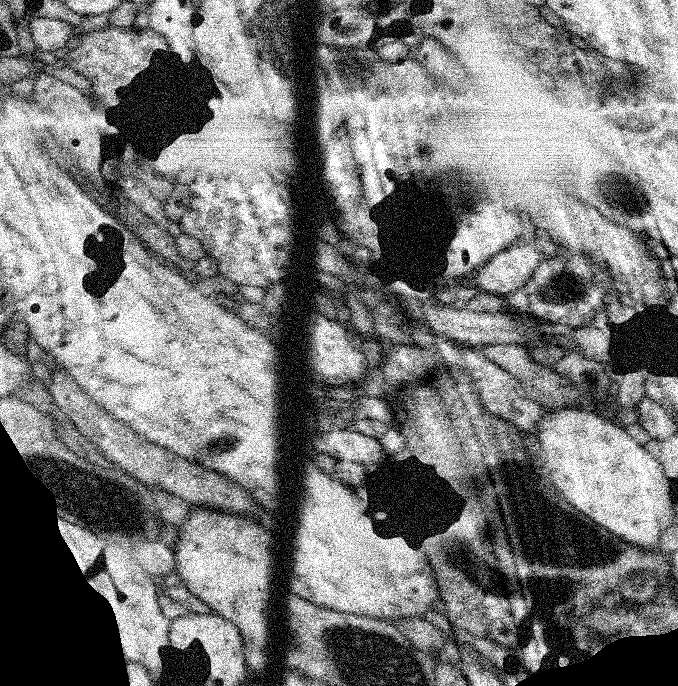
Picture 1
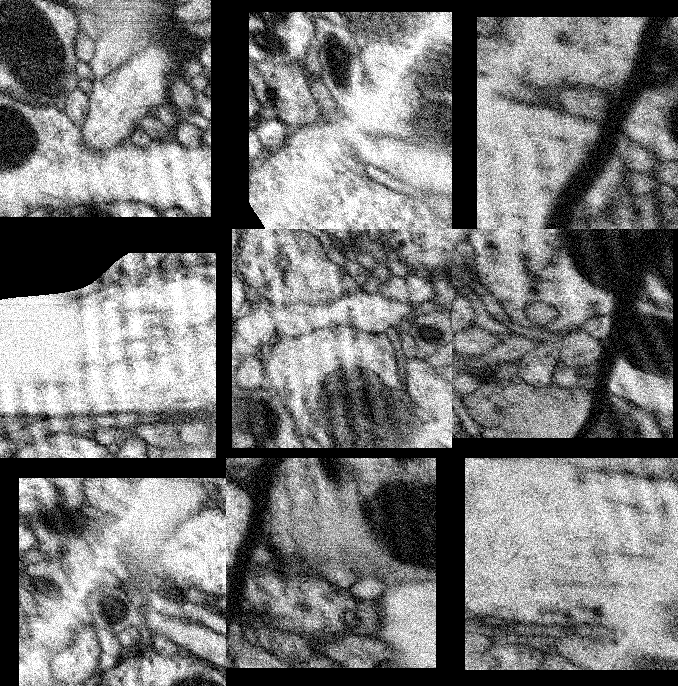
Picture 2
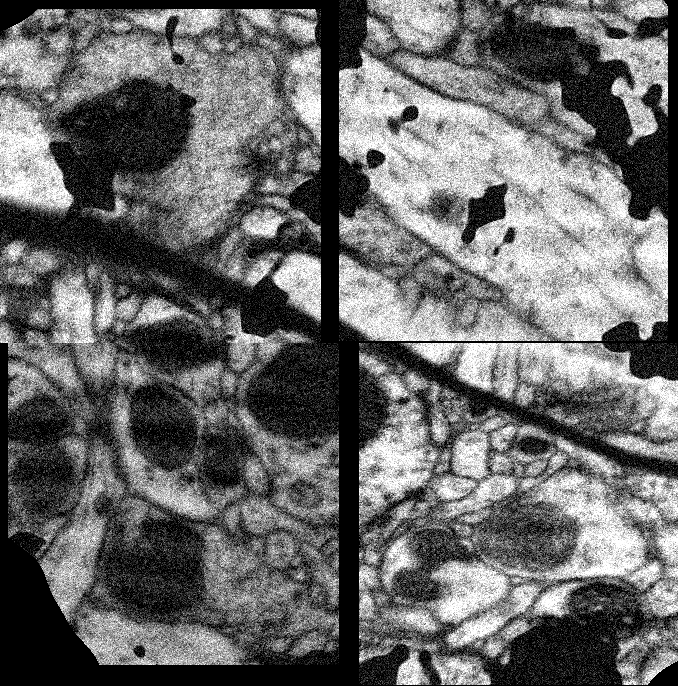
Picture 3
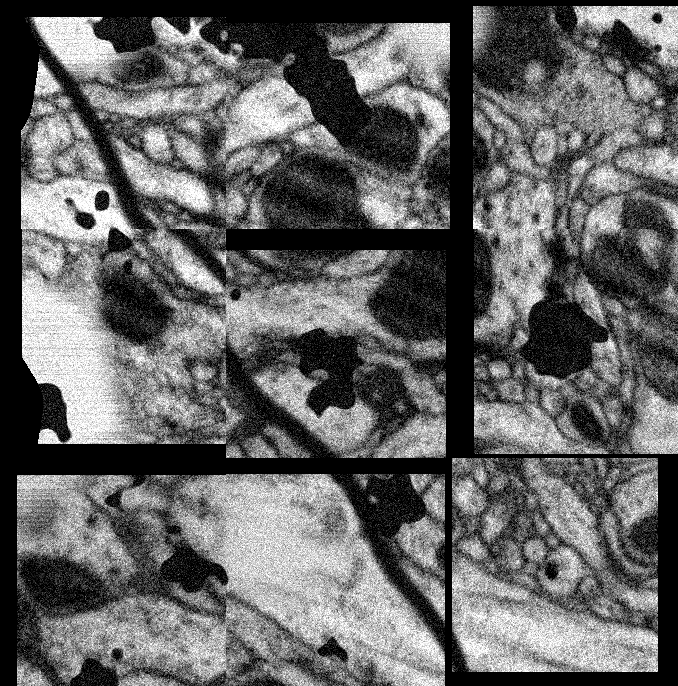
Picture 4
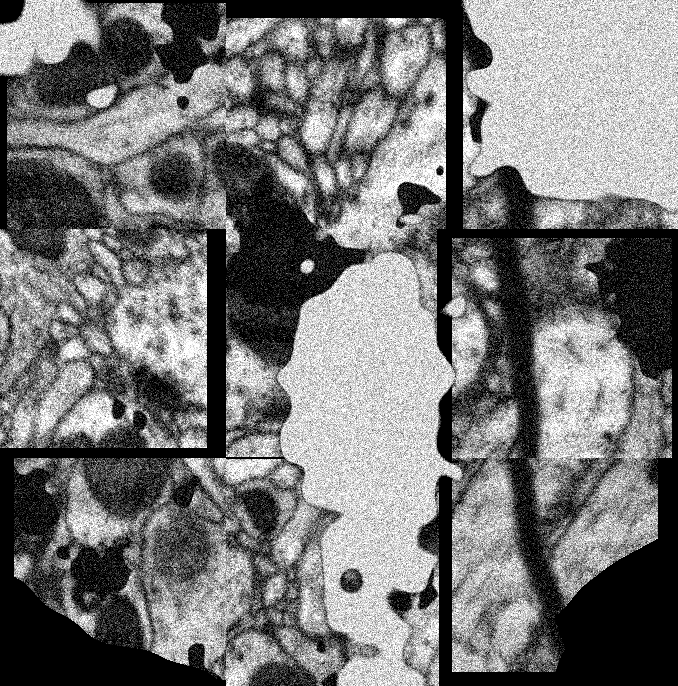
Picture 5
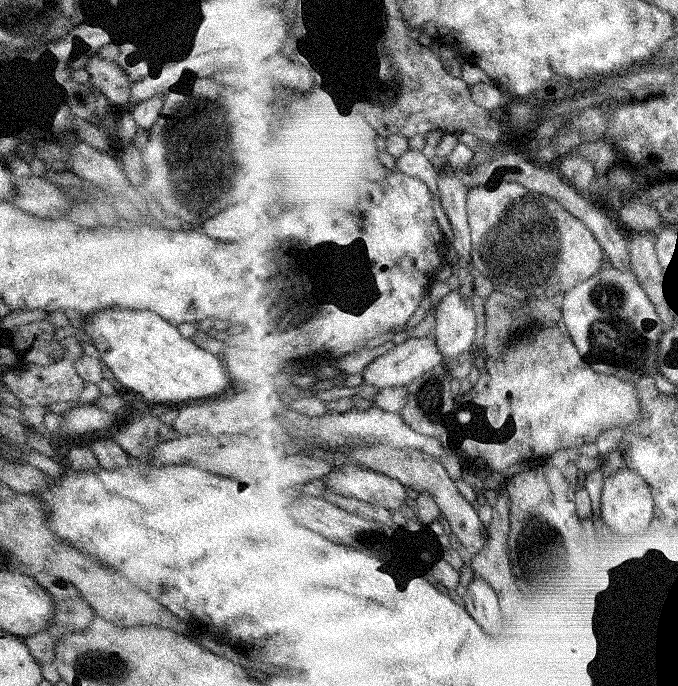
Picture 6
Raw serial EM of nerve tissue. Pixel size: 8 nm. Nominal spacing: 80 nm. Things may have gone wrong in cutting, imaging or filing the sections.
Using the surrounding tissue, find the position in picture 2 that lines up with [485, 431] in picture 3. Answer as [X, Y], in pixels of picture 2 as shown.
[88, 622]

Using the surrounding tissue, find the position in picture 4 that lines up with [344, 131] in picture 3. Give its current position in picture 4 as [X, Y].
[227, 485]

